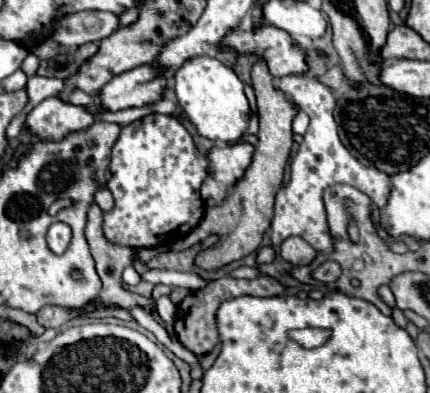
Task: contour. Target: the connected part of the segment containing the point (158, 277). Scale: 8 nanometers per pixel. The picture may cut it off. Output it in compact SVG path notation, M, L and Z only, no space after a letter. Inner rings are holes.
M133 255L131 265L135 267L135 271L141 275L141 279L151 281L151 283L165 283L165 285L173 285L173 287L187 287L191 291L201 289L207 281L197 275L197 273L189 273L189 271L157 271L157 269L149 269L139 255Z

